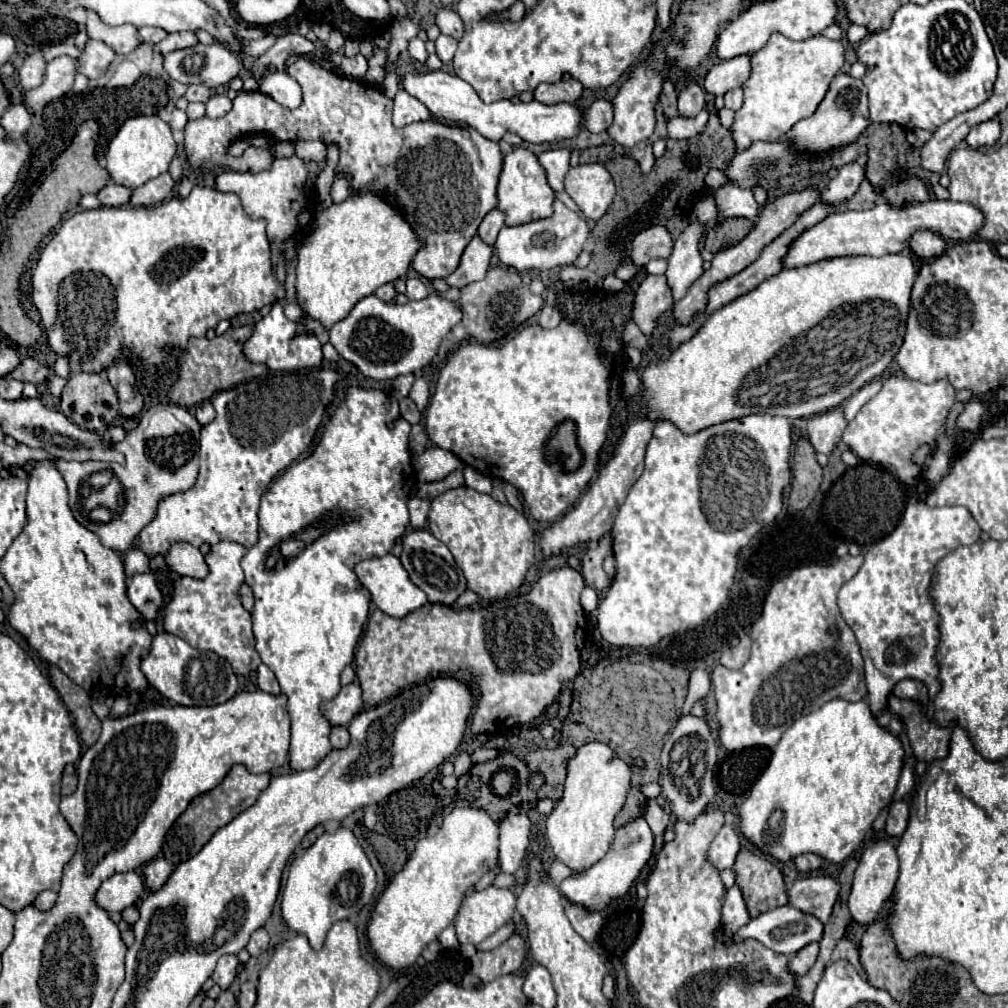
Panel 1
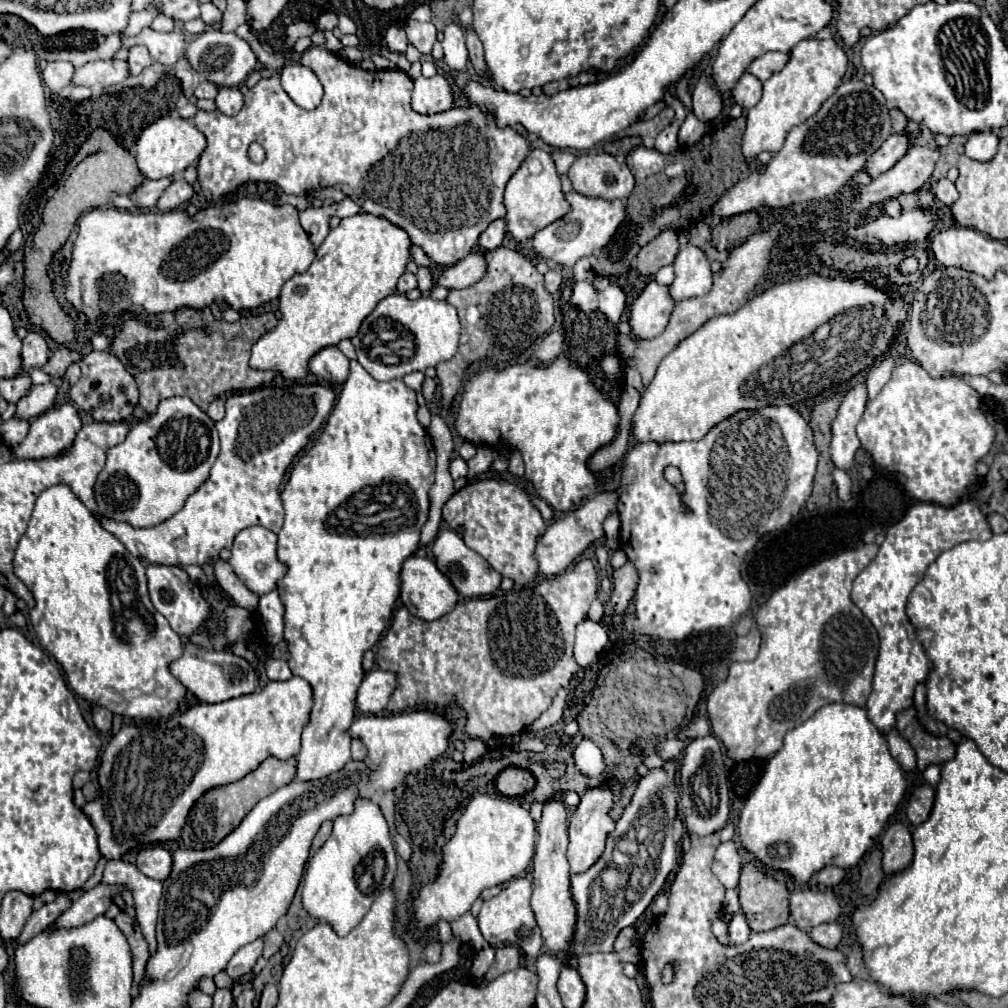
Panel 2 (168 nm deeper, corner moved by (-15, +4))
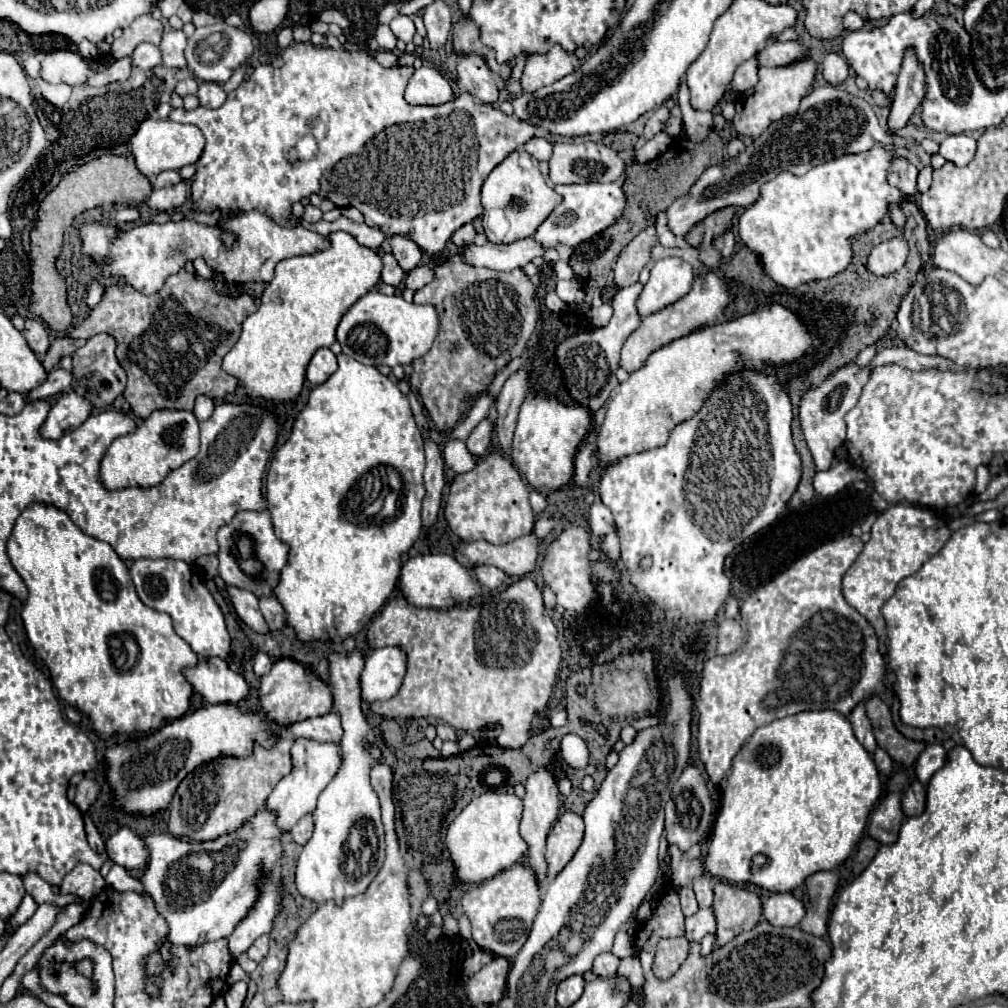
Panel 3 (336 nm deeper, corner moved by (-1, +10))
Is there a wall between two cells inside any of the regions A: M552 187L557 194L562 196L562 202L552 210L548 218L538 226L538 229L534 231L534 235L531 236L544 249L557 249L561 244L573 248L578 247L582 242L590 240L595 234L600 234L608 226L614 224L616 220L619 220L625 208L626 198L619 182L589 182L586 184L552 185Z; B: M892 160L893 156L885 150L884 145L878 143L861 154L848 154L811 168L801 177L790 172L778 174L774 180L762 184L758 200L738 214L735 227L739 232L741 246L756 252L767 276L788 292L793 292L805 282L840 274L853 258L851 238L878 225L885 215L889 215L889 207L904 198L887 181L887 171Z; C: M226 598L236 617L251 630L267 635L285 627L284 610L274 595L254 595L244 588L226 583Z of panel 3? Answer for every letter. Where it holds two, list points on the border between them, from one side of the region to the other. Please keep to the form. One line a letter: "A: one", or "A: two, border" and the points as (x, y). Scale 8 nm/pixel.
A: one
B: one
C: two, border (258, 596), (258, 609), (266, 626), (271, 631)

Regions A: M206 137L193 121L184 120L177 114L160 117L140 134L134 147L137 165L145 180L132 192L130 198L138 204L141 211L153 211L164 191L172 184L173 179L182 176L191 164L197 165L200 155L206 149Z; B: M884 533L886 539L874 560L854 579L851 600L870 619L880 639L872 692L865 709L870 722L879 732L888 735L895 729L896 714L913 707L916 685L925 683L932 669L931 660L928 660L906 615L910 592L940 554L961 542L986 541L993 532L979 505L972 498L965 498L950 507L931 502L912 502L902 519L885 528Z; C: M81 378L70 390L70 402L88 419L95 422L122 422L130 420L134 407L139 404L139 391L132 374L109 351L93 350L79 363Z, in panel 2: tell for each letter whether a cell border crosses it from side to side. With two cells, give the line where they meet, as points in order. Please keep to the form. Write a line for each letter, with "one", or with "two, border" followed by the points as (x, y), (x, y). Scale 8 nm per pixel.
A: two, border (173, 178), (169, 176), (159, 179), (145, 179)
B: one
C: one

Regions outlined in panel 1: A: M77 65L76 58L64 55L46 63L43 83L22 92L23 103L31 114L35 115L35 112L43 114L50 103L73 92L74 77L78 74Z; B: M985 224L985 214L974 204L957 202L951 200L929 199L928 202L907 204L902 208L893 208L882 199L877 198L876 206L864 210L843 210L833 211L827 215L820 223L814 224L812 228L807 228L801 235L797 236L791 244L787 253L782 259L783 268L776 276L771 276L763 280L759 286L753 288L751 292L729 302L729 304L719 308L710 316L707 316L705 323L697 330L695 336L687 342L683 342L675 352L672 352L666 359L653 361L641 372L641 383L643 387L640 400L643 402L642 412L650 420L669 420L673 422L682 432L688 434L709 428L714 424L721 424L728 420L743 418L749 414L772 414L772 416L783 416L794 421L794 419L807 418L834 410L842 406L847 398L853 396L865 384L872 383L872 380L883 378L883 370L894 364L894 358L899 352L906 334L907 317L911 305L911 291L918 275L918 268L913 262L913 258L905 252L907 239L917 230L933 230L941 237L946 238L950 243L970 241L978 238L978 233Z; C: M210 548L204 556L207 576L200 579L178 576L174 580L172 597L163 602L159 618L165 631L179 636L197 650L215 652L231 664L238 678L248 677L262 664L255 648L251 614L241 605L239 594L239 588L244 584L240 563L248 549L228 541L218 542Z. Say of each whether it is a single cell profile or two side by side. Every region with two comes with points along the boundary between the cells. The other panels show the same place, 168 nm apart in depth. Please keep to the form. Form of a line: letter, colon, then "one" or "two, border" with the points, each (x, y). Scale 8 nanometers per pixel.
A: one
B: two, border (900, 252), (877, 256), (840, 255), (798, 267), (783, 268)
C: one

